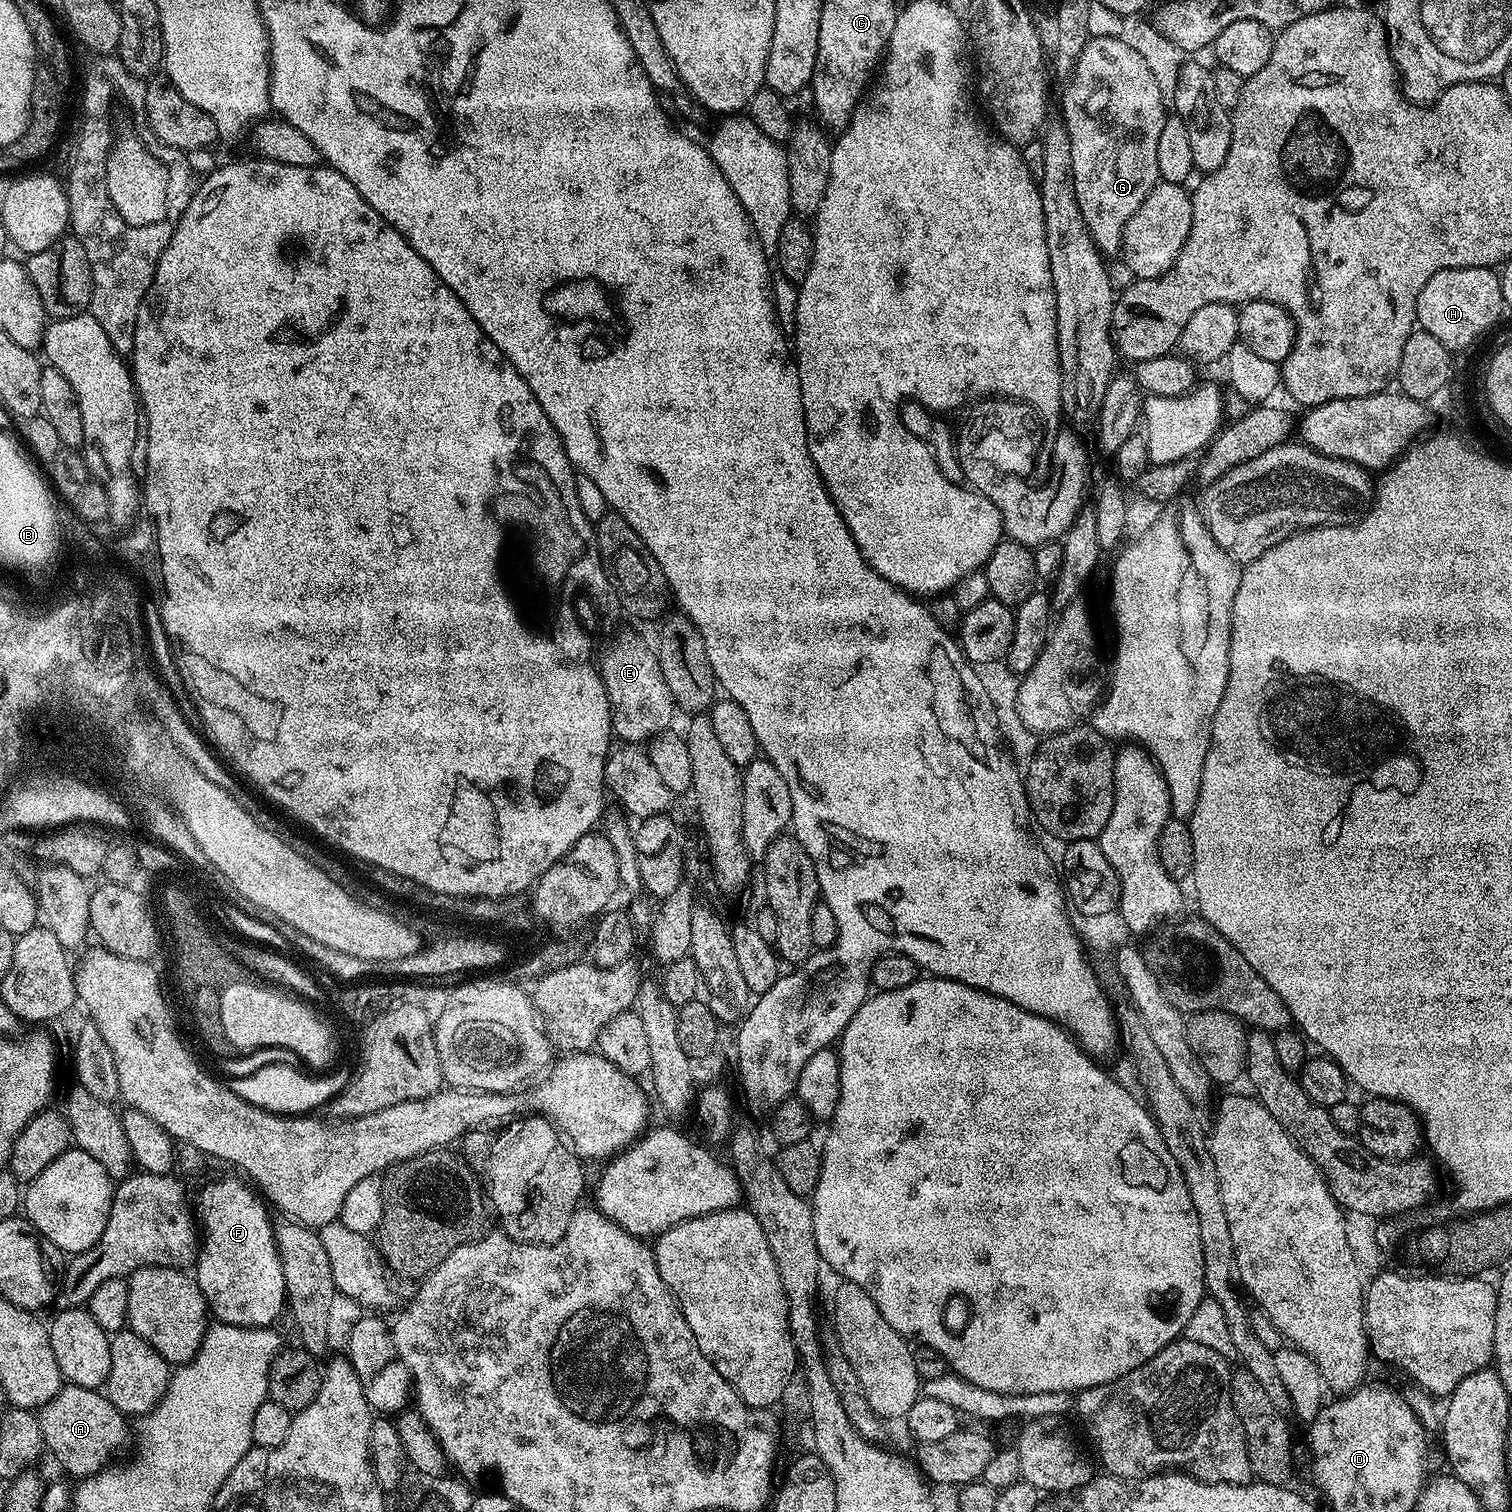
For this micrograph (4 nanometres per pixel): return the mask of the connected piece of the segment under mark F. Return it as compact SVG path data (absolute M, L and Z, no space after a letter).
M220 1180L217 1184L208 1184L200 1192L200 1208L198 1204L198 1218L202 1223L202 1245L198 1250L198 1259L194 1265L194 1275L198 1286L204 1295L204 1301L208 1304L209 1313L221 1324L233 1324L243 1328L266 1328L275 1325L280 1311L285 1311L286 1299L284 1291L283 1263L276 1249L273 1221L268 1218L268 1212L263 1204L242 1184L234 1180Z

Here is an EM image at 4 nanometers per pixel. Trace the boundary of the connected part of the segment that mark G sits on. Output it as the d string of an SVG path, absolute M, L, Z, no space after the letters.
M1097 36L1089 39L1077 58L1076 67L1070 73L1072 81L1064 92L1062 115L1070 134L1070 155L1074 158L1074 194L1097 248L1108 258L1121 251L1126 222L1130 222L1138 206L1146 202L1150 190L1161 183L1158 137L1162 135L1166 119L1166 96L1160 91L1152 69L1142 54L1136 53L1124 38Z

